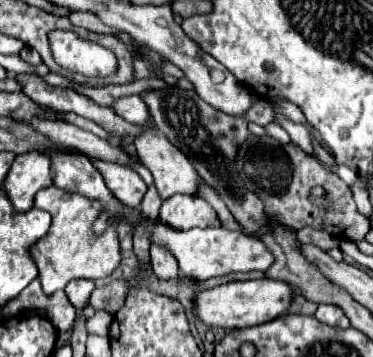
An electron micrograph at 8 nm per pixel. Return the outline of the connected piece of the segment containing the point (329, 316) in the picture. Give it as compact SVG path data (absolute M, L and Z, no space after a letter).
M319 304L315 318L323 324L335 326L335 328L349 328L349 318L339 310L335 304Z

